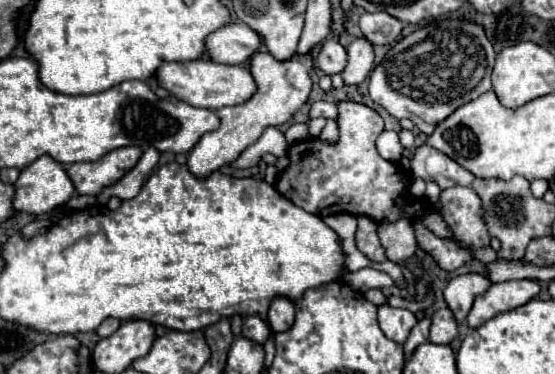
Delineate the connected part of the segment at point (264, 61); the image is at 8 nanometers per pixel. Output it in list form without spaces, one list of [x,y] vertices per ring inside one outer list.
[[[255,52],[249,60],[249,72],[257,84],[257,92],[243,104],[223,106],[215,110],[221,120],[221,126],[215,132],[207,132],[189,152],[187,166],[195,176],[209,176],[221,166],[231,164],[247,146],[251,146],[265,126],[281,126],[285,124],[309,98],[311,92],[311,70],[313,70],[313,52],[307,58],[287,58],[287,62],[279,62],[271,58],[267,52]]]

